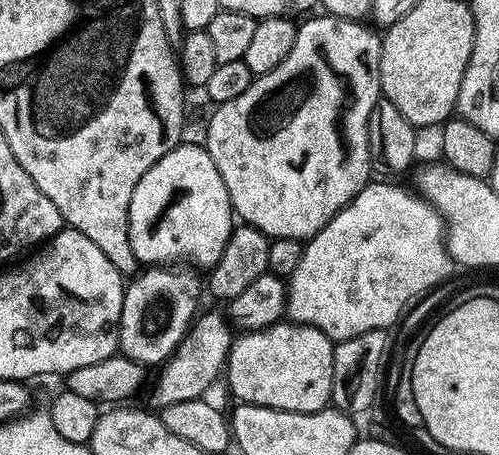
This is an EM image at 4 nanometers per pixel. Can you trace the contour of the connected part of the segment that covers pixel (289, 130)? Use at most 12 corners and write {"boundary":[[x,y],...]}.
{"boundary":[[310,16],[209,117],[234,214],[315,236],[370,184],[382,34]]}

